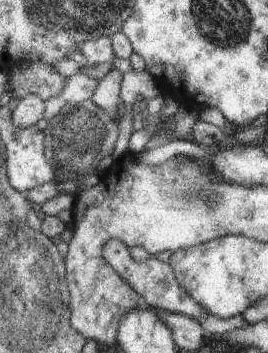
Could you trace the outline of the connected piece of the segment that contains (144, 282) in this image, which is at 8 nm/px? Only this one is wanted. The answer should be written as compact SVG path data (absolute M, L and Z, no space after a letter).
M109 239L104 244L104 247L102 247L102 257L143 298L144 305L154 309L166 310L170 313L182 314L196 321L198 317L203 316L204 313L206 314L206 311L203 311L202 307L198 306L196 301L180 287L180 283L175 280L172 266L168 262L162 262L156 257L152 257L138 263L130 256L130 247L124 245L118 239Z

